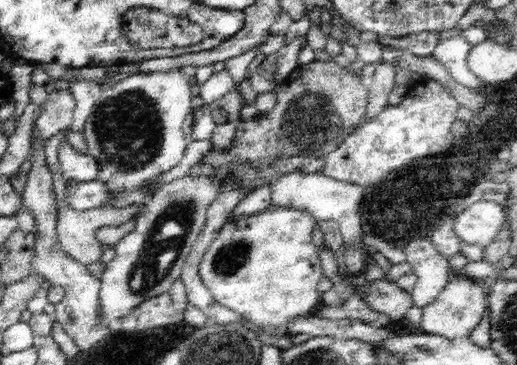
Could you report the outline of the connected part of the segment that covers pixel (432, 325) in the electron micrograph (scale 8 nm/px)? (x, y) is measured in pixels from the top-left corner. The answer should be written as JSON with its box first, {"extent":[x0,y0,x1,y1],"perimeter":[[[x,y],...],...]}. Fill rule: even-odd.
{"extent":[417,272,488,340],"perimeter":[[[455,272],[448,277],[448,284],[430,303],[422,307],[420,322],[417,324],[425,333],[439,335],[448,340],[467,339],[477,327],[488,300],[483,295],[483,282]]]}

